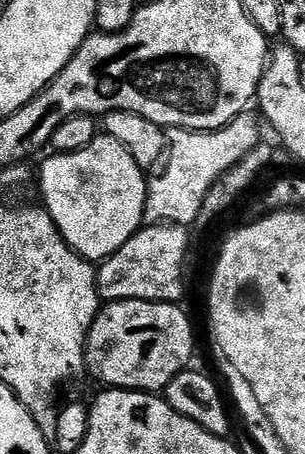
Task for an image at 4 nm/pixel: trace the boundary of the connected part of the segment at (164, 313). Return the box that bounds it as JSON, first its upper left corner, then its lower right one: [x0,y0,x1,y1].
[85,299,195,392]

